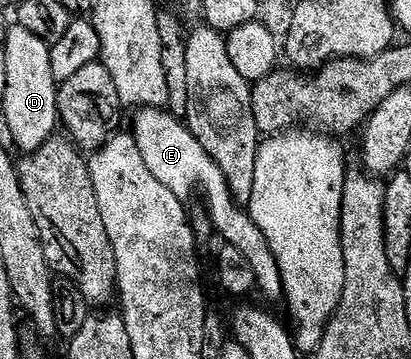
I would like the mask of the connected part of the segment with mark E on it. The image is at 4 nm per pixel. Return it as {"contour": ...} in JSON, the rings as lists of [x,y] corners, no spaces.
{"contour":[[[166,108],[140,109],[134,114],[135,126],[133,132],[137,148],[141,156],[145,158],[145,167],[158,179],[173,195],[184,199],[190,199],[195,192],[203,193],[207,200],[205,212],[212,221],[214,232],[226,244],[237,247],[241,255],[249,259],[255,276],[255,289],[263,292],[271,301],[277,303],[283,301],[283,280],[281,271],[277,267],[277,261],[271,250],[267,247],[267,240],[261,235],[261,231],[253,223],[250,212],[244,206],[237,204],[229,191],[229,183],[225,183],[225,175],[221,175],[221,167],[213,163],[213,159],[197,143],[197,139],[180,118],[177,118]]]}

